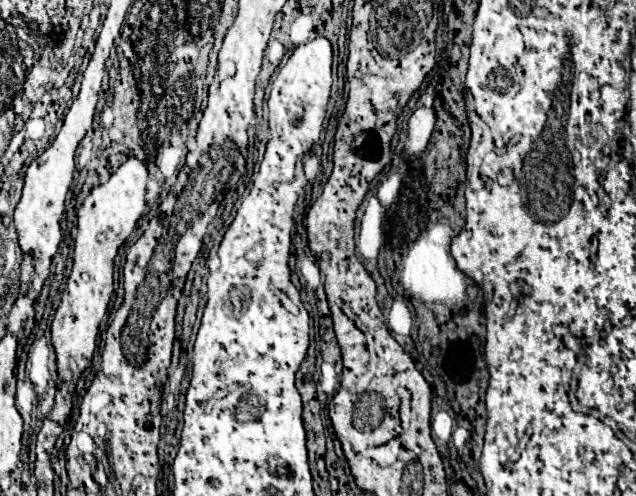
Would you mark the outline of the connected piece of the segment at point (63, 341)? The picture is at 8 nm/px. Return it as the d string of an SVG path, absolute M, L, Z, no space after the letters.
M128 158L106 184L96 186L90 192L90 196L78 210L78 234L74 240L72 274L66 282L60 306L50 328L52 346L56 350L58 362L58 404L48 418L56 418L58 424L62 424L70 412L76 380L92 362L92 354L100 334L100 320L104 318L114 292L114 258L118 248L132 234L136 222L144 214L146 180L148 170L144 162L138 158Z

